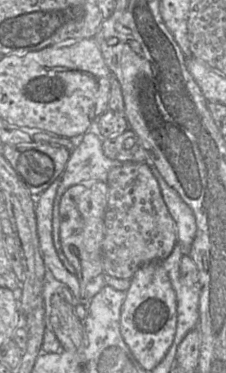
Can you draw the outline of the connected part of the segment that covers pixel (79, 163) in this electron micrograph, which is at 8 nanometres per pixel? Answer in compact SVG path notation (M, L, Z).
M93 122L85 134L82 135L77 146L71 150L70 158L65 166L65 169L62 173L61 184L58 187L54 204L53 204L53 218L52 218L52 235L53 243L59 259L65 266L65 268L72 274L76 274L75 268L68 261L60 240L60 202L65 191L76 184L80 183L89 183L93 181L107 181L108 174L112 168L123 165L122 162L108 158L102 149L102 140L103 138L99 134L99 126L97 122Z

